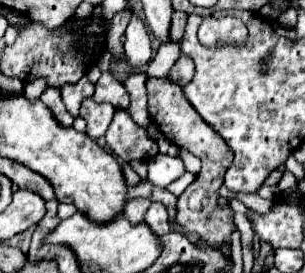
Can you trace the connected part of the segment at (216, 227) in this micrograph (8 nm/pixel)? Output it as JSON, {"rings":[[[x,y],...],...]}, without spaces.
{"rings":[[[151,77],[147,79],[145,87],[147,87],[147,97],[149,97],[149,103],[147,103],[149,115],[161,127],[163,135],[175,145],[191,151],[203,163],[199,177],[181,193],[177,201],[177,217],[173,223],[173,231],[183,233],[193,243],[197,241],[197,237],[201,237],[209,245],[229,243],[231,241],[229,235],[233,231],[233,211],[229,207],[221,209],[217,205],[217,197],[219,197],[217,189],[221,187],[223,175],[229,163],[233,161],[229,147],[225,147],[225,141],[197,115],[197,111],[193,111],[193,105],[185,99],[183,89],[177,83],[173,83],[169,77],[161,77],[161,79]]]}

